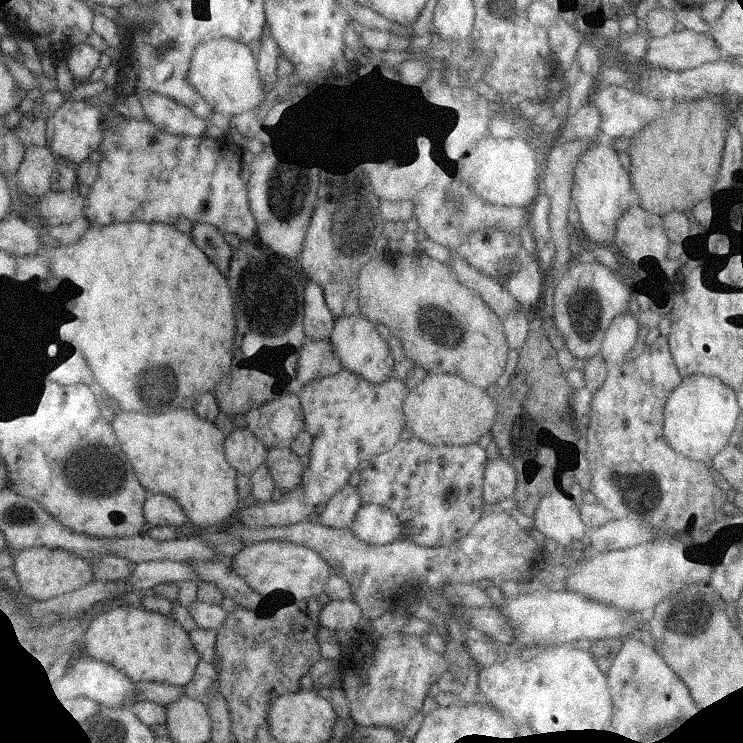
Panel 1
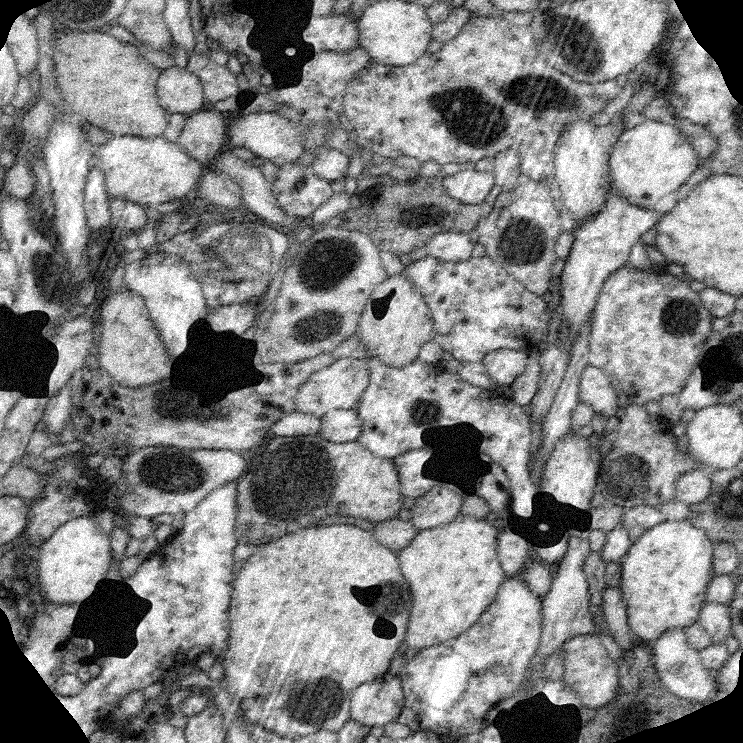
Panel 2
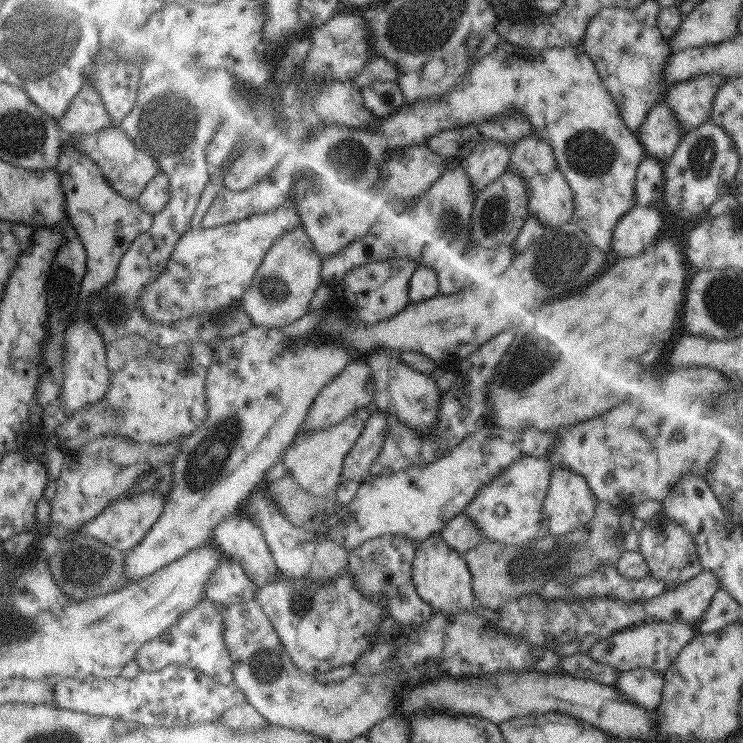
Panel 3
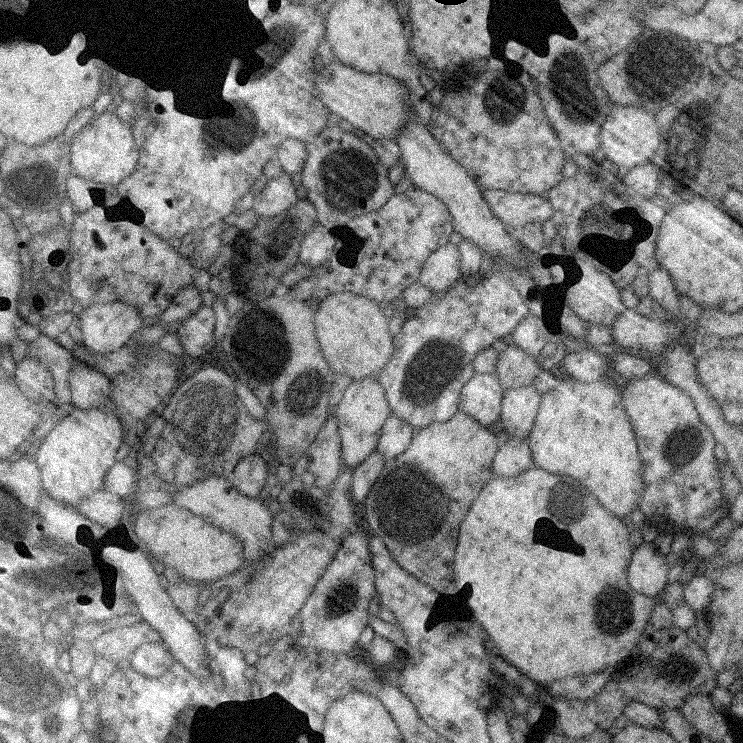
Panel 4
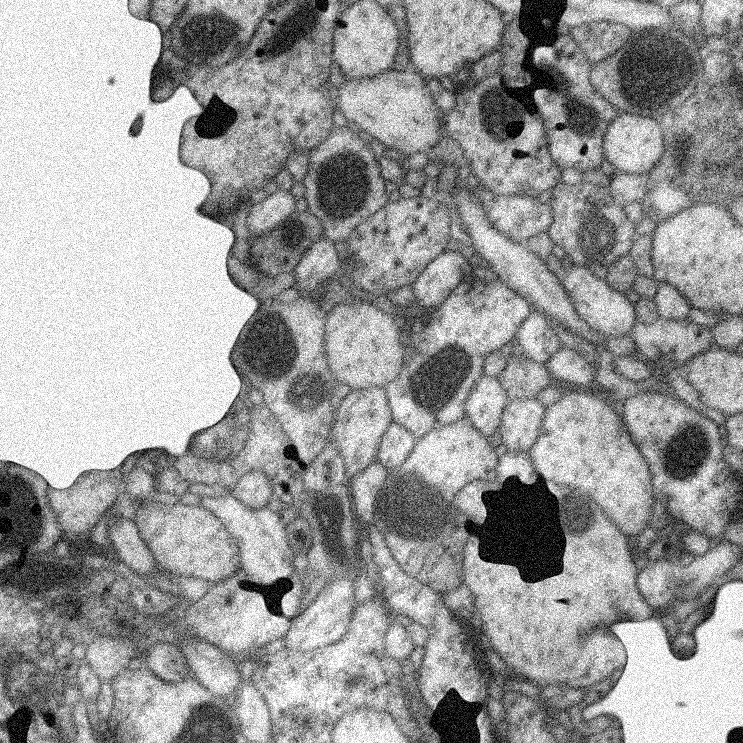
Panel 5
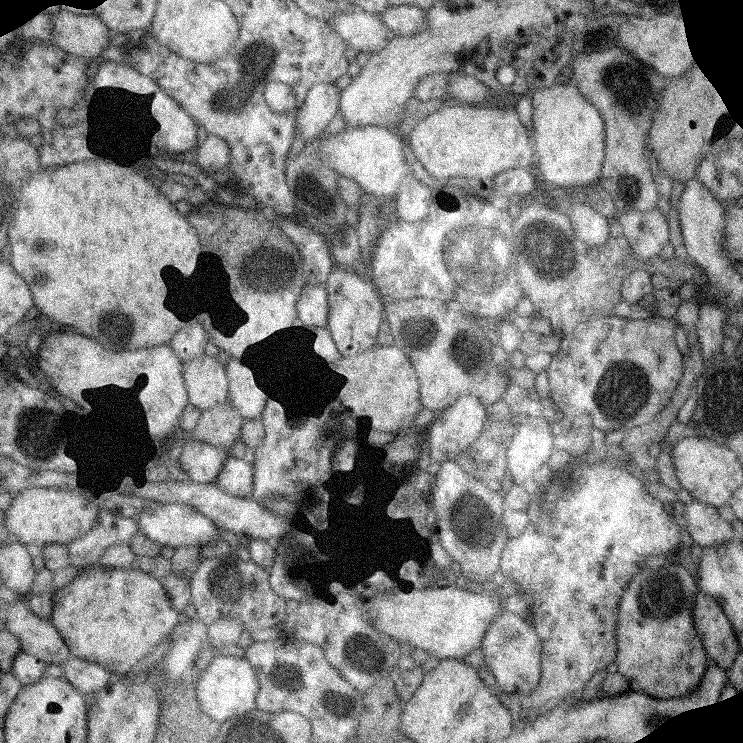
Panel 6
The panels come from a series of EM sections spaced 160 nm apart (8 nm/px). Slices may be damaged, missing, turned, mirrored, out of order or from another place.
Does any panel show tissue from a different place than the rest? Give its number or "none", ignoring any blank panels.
3

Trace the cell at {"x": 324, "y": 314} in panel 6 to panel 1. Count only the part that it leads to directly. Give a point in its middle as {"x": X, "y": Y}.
{"x": 317, "y": 358}

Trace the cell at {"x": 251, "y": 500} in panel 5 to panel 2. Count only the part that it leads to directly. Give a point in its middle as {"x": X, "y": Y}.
{"x": 226, "y": 321}

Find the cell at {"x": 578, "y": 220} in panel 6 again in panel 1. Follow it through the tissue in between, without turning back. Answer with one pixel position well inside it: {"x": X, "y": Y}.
{"x": 641, "y": 237}

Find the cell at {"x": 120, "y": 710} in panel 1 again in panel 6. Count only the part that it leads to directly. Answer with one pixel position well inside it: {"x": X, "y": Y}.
{"x": 45, "y": 731}

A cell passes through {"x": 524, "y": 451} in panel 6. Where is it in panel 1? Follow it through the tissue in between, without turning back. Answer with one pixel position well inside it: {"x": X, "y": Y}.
{"x": 557, "y": 516}

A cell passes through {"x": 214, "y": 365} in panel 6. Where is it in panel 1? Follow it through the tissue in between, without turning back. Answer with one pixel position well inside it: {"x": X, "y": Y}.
{"x": 245, "y": 452}

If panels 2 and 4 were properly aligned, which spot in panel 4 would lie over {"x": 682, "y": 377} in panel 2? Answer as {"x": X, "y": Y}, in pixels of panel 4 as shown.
{"x": 556, "y": 122}

